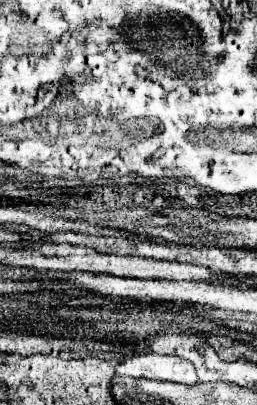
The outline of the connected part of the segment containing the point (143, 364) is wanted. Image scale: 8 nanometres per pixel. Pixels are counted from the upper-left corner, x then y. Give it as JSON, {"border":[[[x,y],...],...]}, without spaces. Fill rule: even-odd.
{"border":[[[154,353],[130,357],[130,359],[122,361],[116,367],[116,375],[134,377],[134,379],[158,379],[158,381],[184,383],[184,385],[198,383],[194,365],[190,361],[184,361],[180,357],[154,355]]]}

